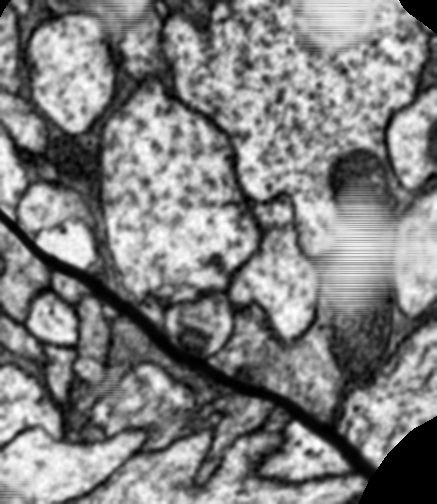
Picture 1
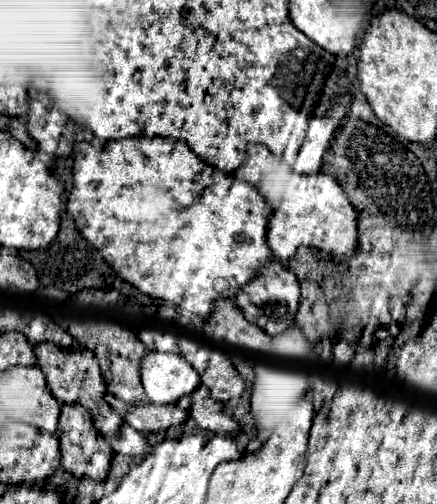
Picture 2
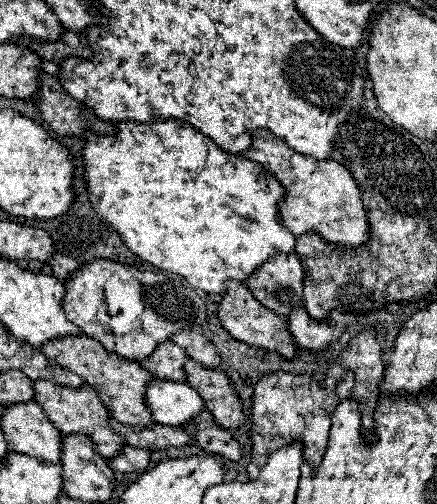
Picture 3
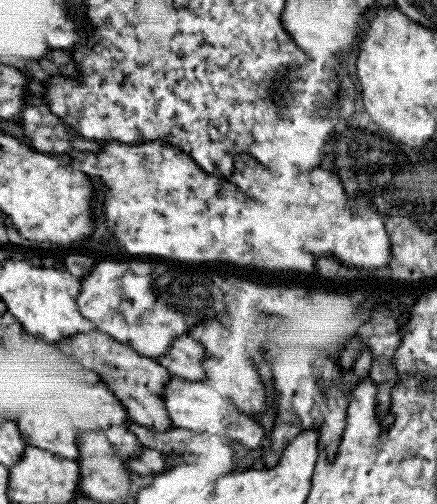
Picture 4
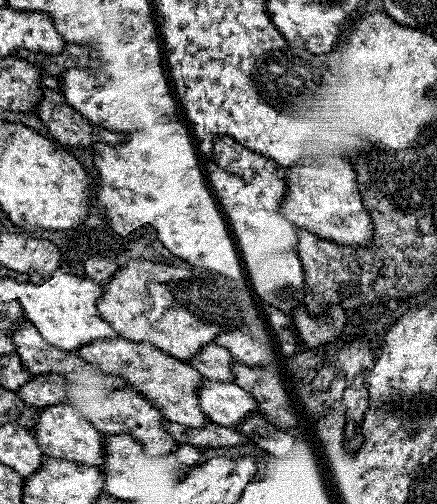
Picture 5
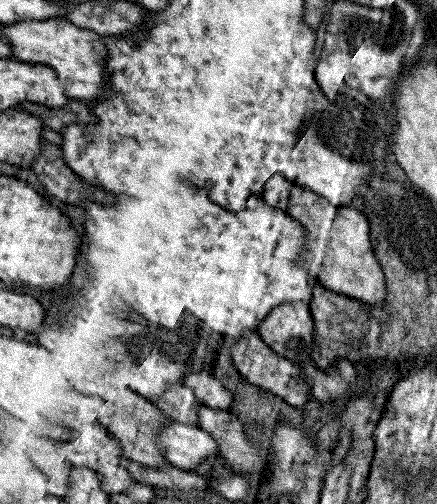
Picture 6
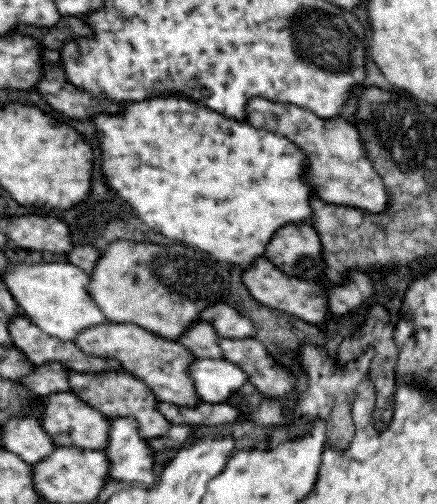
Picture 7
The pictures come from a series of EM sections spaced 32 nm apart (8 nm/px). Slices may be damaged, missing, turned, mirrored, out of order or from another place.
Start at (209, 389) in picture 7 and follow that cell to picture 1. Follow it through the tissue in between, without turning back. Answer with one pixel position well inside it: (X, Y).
(50, 320)

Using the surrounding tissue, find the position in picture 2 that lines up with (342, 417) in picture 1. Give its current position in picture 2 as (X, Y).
(436, 263)

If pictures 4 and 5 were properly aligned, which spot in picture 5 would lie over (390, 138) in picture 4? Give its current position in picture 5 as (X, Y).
(371, 137)

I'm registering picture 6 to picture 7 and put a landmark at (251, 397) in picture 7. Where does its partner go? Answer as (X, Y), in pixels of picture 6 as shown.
(223, 470)

